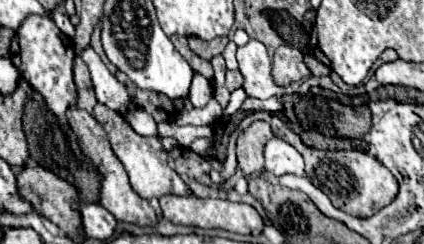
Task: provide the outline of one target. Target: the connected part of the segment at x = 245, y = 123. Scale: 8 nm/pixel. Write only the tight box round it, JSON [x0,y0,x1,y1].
[210,111,398,217]

